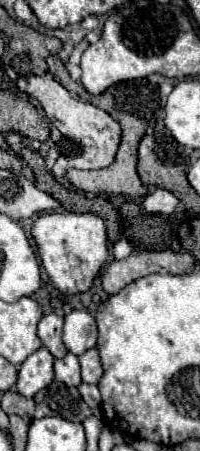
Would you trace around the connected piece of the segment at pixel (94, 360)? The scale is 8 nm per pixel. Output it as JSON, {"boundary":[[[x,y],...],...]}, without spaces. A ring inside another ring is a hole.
{"boundary":[[[88,349],[86,353],[82,353],[78,357],[78,361],[82,365],[82,381],[96,385],[100,381],[100,377],[102,377],[102,363],[100,363],[98,351],[96,349]]]}

